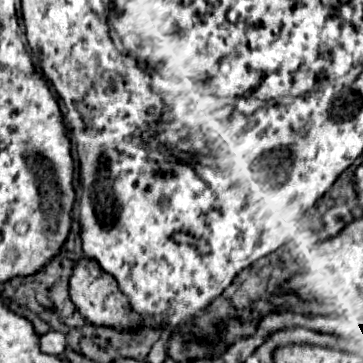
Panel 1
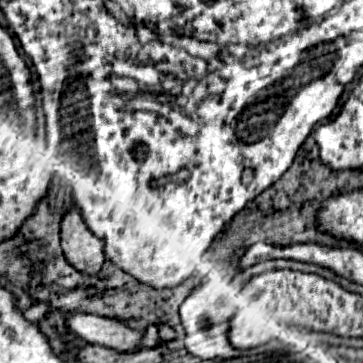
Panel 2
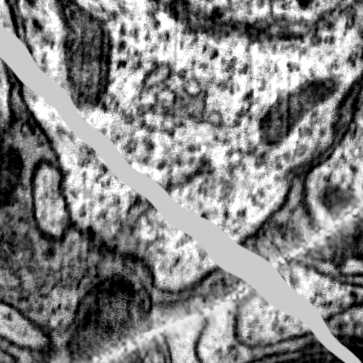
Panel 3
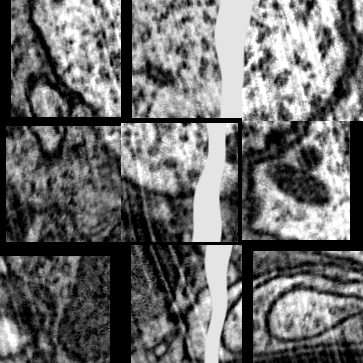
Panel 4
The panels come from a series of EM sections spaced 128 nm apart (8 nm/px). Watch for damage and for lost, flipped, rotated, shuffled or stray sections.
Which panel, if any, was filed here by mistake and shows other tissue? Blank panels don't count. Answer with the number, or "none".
none

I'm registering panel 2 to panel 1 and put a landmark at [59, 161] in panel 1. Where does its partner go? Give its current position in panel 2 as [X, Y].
[30, 120]

